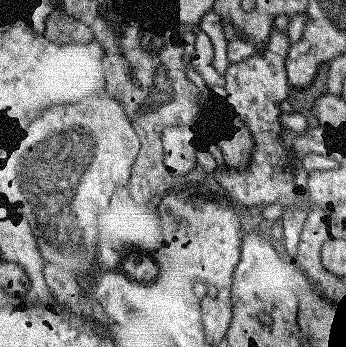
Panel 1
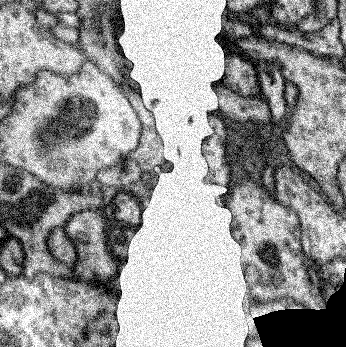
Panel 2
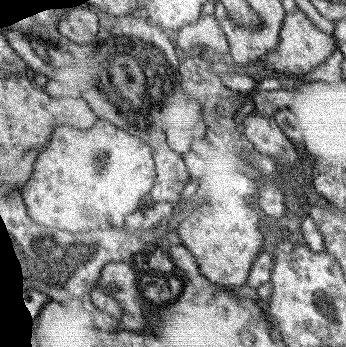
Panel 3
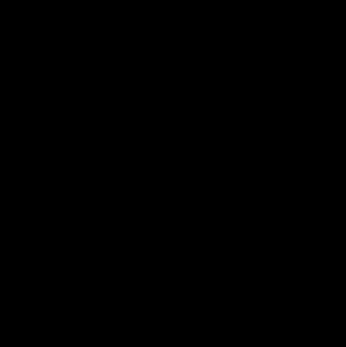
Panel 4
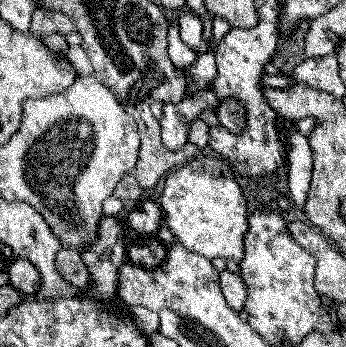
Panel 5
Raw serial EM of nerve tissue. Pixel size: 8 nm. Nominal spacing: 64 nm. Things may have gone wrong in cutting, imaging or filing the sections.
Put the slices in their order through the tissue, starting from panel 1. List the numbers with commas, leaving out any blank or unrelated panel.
1, 5, 2, 3

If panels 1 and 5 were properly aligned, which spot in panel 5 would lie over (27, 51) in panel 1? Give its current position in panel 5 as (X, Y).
(14, 47)

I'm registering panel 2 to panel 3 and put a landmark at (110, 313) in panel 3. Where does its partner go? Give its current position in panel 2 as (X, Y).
(67, 263)

